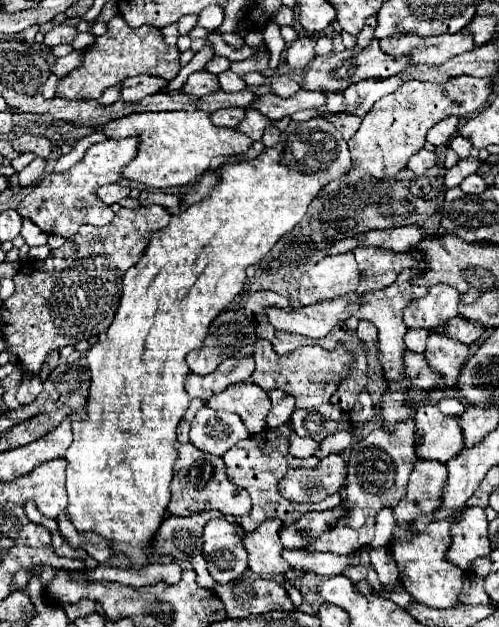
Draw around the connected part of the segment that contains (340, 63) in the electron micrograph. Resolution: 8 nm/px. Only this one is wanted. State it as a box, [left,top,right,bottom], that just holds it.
[301,40,409,92]

